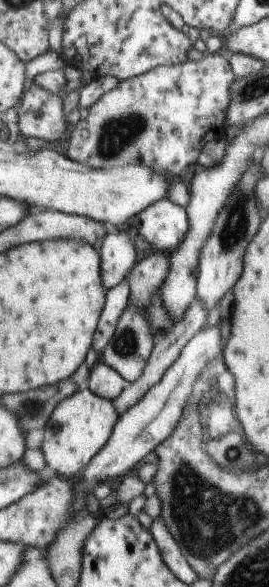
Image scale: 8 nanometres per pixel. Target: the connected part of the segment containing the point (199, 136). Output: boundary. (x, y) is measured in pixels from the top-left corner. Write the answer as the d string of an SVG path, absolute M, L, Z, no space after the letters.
M208 52L195 62L159 66L142 76L127 78L71 129L67 156L91 168L145 164L157 172L169 171L178 176L198 164L209 142L226 138L227 110L235 80L229 55Z

